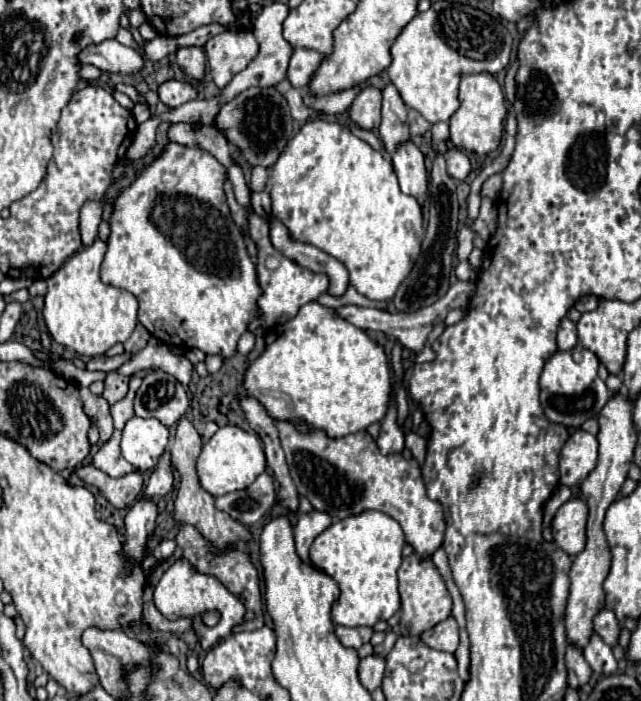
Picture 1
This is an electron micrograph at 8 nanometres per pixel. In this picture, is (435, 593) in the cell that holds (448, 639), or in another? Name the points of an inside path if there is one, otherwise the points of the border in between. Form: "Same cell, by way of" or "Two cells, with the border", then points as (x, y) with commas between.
Two cells, with the border (421, 636), (424, 632), (426, 632), (426, 630), (434, 628), (436, 624), (443, 622), (444, 620), (446, 620), (446, 618), (449, 618), (451, 615)

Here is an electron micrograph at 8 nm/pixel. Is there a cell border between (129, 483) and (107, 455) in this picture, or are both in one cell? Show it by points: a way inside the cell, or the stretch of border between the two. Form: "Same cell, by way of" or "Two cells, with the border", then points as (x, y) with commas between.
Two cells, with the border (93, 464), (98, 470), (102, 470), (102, 472), (112, 476), (112, 478), (119, 478), (124, 476), (124, 474), (133, 472), (135, 469)

